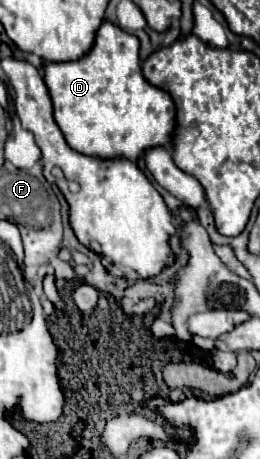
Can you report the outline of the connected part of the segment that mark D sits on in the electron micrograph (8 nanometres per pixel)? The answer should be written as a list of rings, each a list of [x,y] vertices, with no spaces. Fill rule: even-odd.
[[[104,21],[86,57],[68,63],[46,63],[44,81],[54,103],[54,119],[74,151],[98,159],[138,161],[148,149],[172,149],[176,107],[164,89],[156,89],[144,79],[138,47],[134,35]]]

